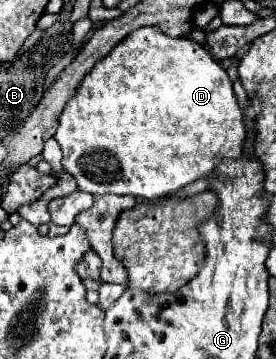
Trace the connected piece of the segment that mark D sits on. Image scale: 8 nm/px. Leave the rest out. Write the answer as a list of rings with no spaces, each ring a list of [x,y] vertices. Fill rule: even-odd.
[[[141,27],[133,33],[129,33],[121,43],[117,43],[81,79],[75,93],[67,99],[67,103],[63,107],[55,139],[59,141],[59,145],[63,149],[63,169],[73,175],[73,179],[77,181],[77,187],[81,191],[87,191],[91,195],[105,195],[105,193],[133,195],[133,197],[143,197],[147,201],[157,201],[157,199],[165,199],[167,195],[179,191],[181,187],[209,175],[213,171],[215,163],[221,157],[239,157],[241,155],[241,145],[243,145],[243,139],[245,139],[245,127],[243,127],[241,117],[243,117],[243,111],[237,103],[237,97],[233,93],[233,83],[231,83],[227,71],[217,61],[213,61],[213,57],[209,53],[205,53],[205,49],[197,41],[193,41],[189,37],[173,39],[173,37],[165,35],[159,27]]]

